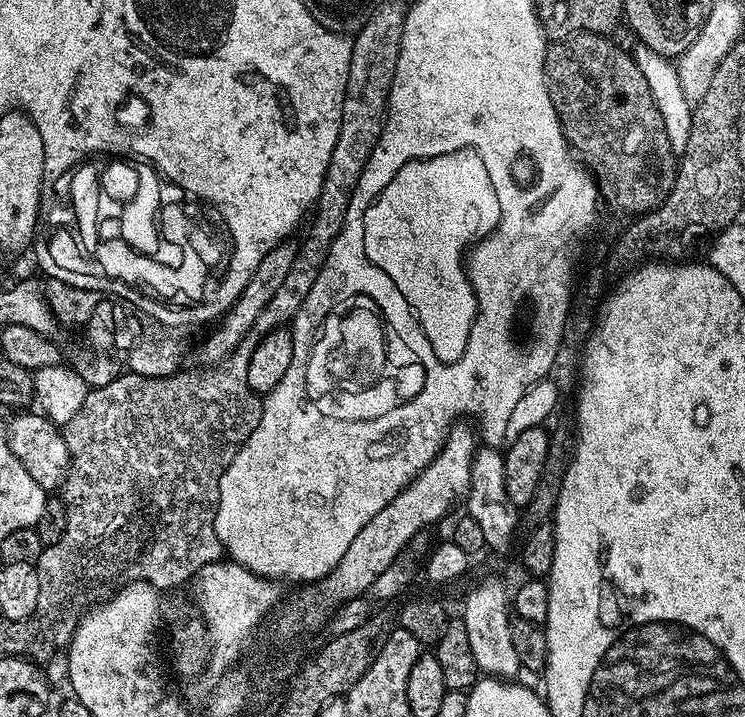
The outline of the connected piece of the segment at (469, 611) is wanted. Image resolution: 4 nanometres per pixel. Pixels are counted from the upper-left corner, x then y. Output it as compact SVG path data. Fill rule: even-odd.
M484 580L468 592L464 600L462 619L466 635L470 637L470 650L474 650L474 662L481 673L492 678L516 678L521 675L522 665L518 650L514 650L512 637L513 613L510 611L510 592L500 580Z

